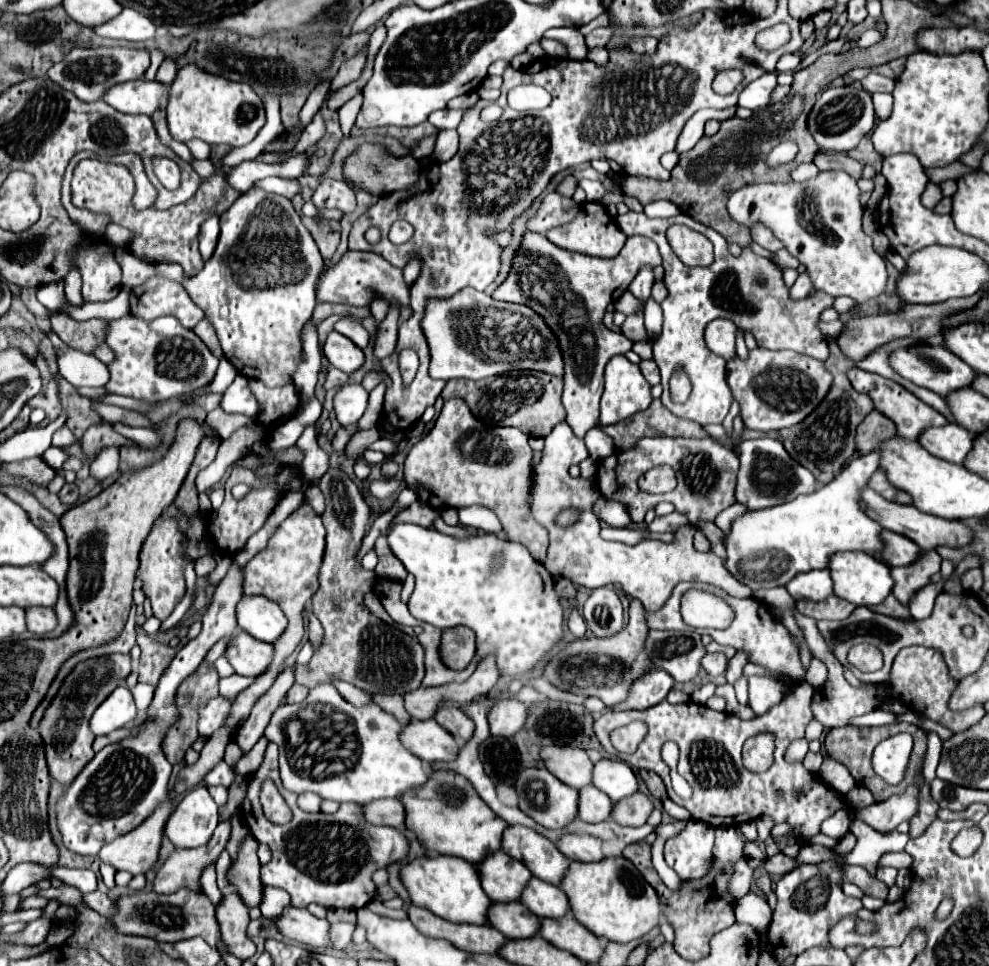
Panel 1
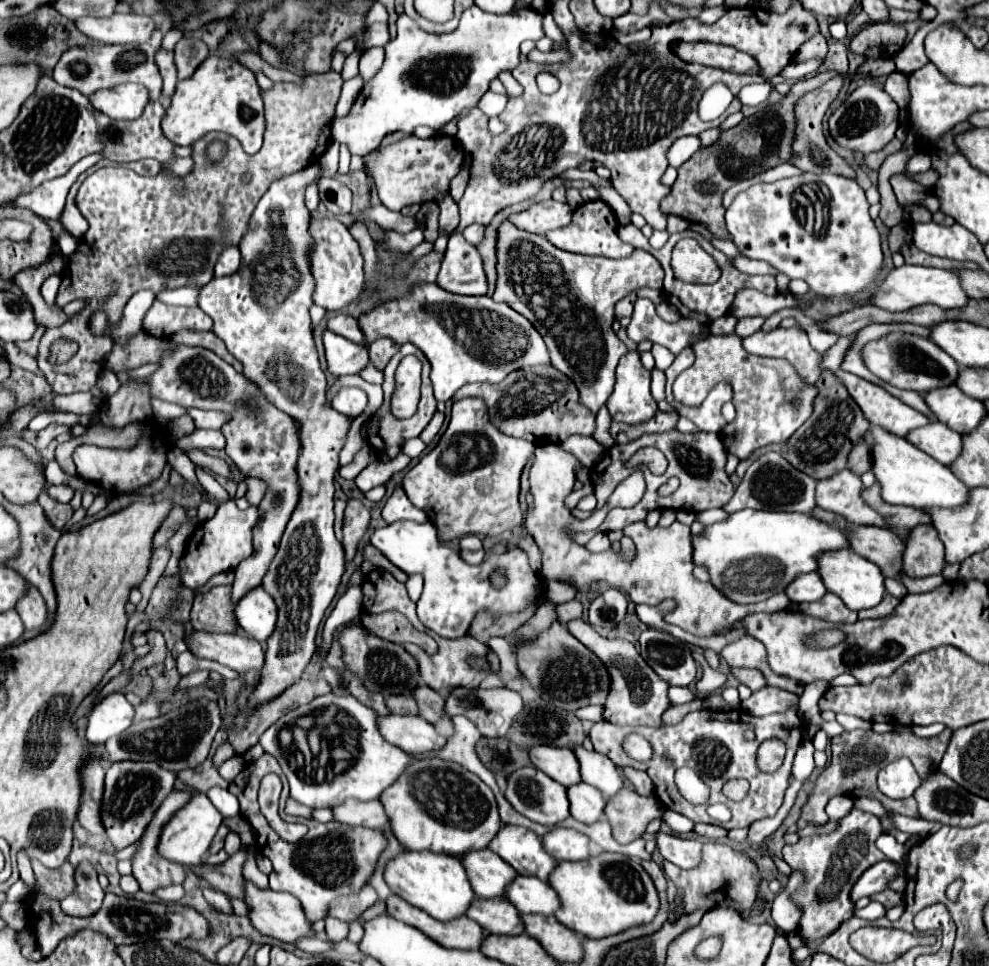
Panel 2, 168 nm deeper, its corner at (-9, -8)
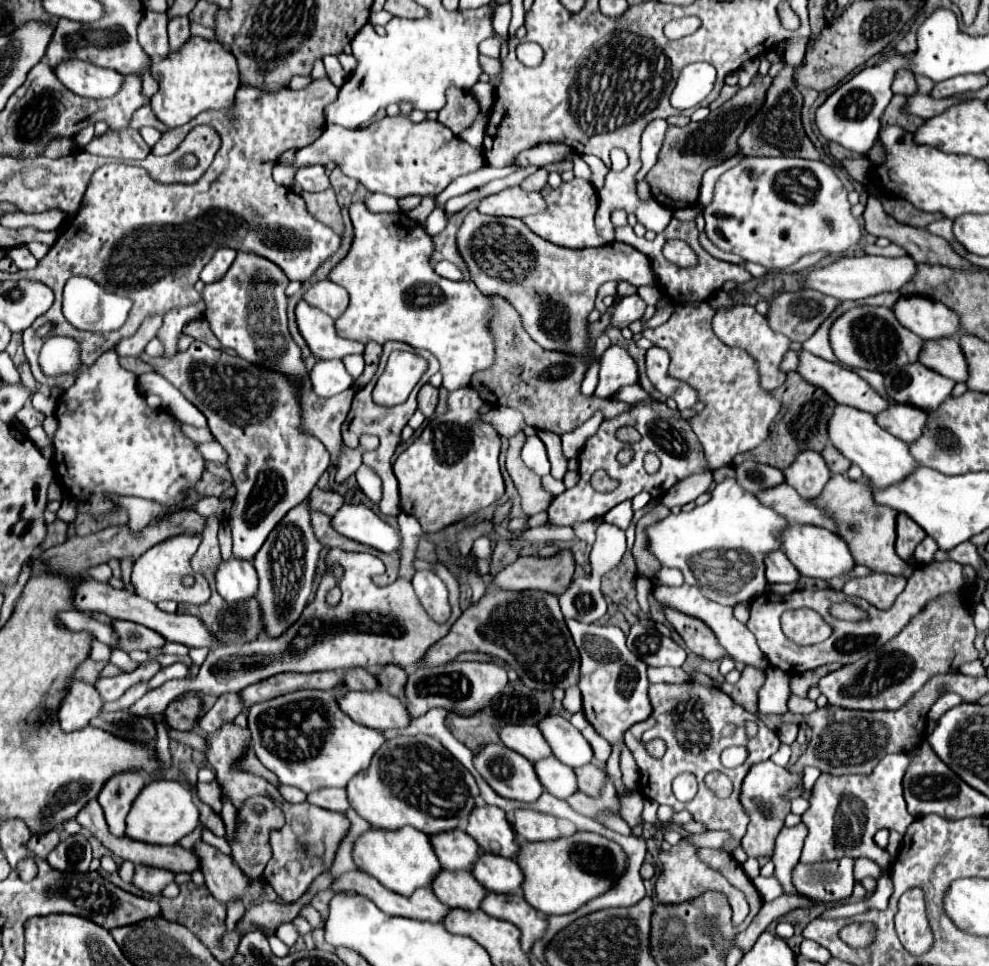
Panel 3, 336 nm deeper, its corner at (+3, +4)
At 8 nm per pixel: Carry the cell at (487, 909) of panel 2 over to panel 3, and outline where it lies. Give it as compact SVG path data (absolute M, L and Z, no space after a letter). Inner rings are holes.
M441 871L439 877L431 885L433 893L439 897L441 903L449 905L451 909L465 909L475 911L481 907L481 901L487 895L487 889L465 871Z

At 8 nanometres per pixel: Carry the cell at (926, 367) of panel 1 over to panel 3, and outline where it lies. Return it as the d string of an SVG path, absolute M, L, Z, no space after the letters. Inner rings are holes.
M855 307L841 315L831 325L831 347L841 363L855 369L871 369L879 373L889 373L895 367L905 367L919 361L923 349L923 339L903 327L891 309L887 307Z

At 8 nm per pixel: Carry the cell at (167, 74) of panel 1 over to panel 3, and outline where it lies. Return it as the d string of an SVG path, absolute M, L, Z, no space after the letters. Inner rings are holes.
M187 17L169 19L169 47L171 51L181 49L191 39L191 27Z

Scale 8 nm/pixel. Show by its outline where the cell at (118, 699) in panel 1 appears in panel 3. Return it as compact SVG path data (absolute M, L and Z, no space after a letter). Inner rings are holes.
M73 681L69 685L69 693L63 699L59 709L59 723L63 731L77 731L89 725L91 719L103 713L105 701L99 695L97 687L83 681Z

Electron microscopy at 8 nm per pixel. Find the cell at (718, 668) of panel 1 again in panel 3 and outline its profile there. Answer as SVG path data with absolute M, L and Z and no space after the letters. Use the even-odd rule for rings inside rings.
M665 609L665 615L667 615L667 621L675 627L675 631L683 637L685 645L699 657L703 659L721 659L725 657L725 651L719 647L713 631L701 623L699 619L693 619L693 617L687 617L687 615L681 615L673 609Z

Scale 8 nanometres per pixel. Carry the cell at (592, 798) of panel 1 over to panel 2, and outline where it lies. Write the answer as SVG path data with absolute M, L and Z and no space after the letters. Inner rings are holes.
M575 783L567 787L567 799L569 799L569 811L571 817L575 817L581 823L595 823L603 815L605 797L599 789L587 785L587 783Z

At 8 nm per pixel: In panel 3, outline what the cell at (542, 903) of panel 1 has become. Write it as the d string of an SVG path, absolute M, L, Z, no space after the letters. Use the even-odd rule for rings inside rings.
M483 855L475 863L473 877L493 893L515 893L523 887L523 871L511 859L499 859L499 855Z

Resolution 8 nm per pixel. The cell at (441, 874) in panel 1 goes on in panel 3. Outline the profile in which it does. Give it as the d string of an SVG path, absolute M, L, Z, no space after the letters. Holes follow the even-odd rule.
M403 827L401 831L367 831L355 841L353 859L361 871L373 875L387 889L397 891L401 895L411 895L419 887L431 887L431 883L441 871L439 859L431 847L429 837L421 831L415 831L415 827Z

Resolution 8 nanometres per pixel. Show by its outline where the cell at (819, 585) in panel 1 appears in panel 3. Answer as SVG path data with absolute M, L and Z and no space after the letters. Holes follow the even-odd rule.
M773 551L765 557L765 575L767 575L767 583L795 583L801 575L799 571L795 571L795 565L789 563L787 555L783 555L781 551Z

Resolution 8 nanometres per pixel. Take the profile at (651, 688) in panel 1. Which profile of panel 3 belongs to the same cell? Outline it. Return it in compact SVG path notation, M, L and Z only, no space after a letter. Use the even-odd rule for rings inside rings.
M567 619L567 627L581 653L579 689L583 695L585 717L609 743L621 743L627 729L651 715L647 665L627 649L625 635L615 625L585 625L575 619Z

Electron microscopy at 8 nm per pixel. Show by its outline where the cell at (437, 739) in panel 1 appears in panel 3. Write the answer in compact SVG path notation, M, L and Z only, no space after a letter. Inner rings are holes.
M347 691L343 697L337 697L339 707L355 721L365 727L385 731L385 729L403 729L411 723L411 715L405 703L383 691Z

